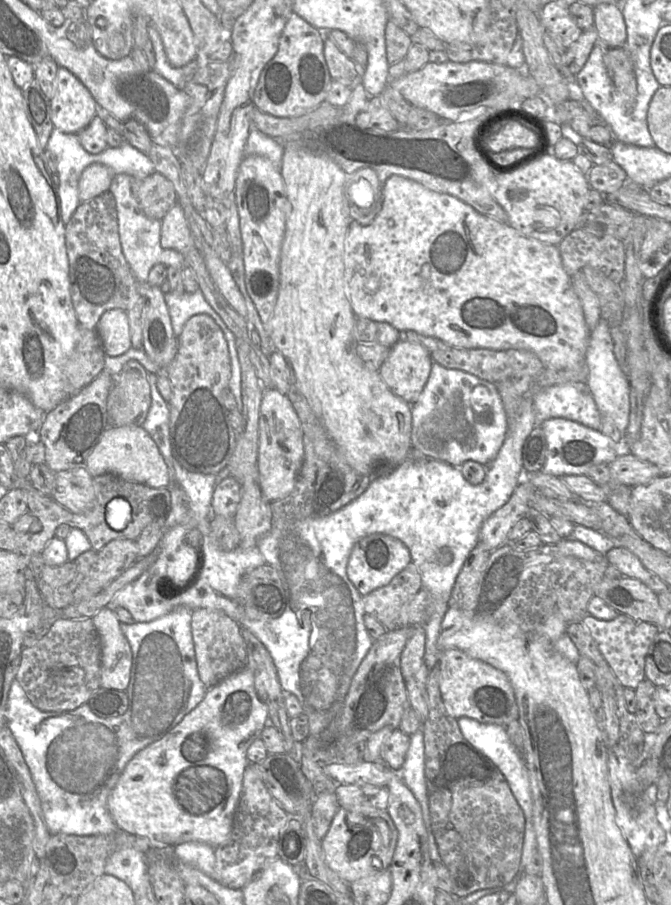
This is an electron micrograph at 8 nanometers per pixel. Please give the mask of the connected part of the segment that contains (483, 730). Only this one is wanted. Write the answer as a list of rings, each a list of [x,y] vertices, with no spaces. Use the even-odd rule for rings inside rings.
[[[464,717],[458,718],[457,722],[464,738],[472,746],[487,756],[499,768],[505,777],[513,796],[523,811],[525,817],[524,842],[521,861],[516,874],[523,875],[525,867],[530,863],[533,857],[538,856],[539,854],[533,825],[533,802],[531,799],[528,774],[522,757],[516,747],[510,741],[505,727],[496,724],[481,723],[477,720]]]

